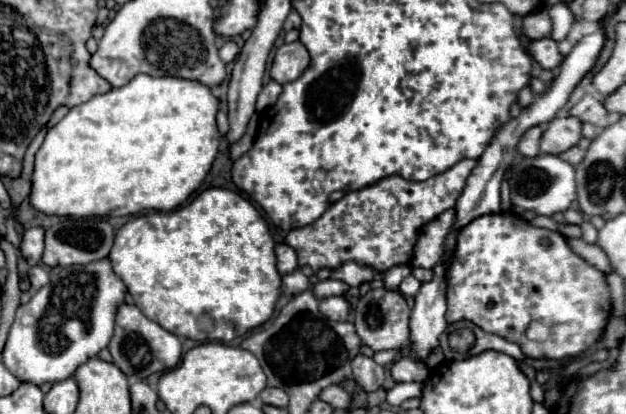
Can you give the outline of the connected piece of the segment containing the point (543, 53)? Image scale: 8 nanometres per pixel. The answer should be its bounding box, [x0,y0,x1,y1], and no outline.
[527,37,561,69]

